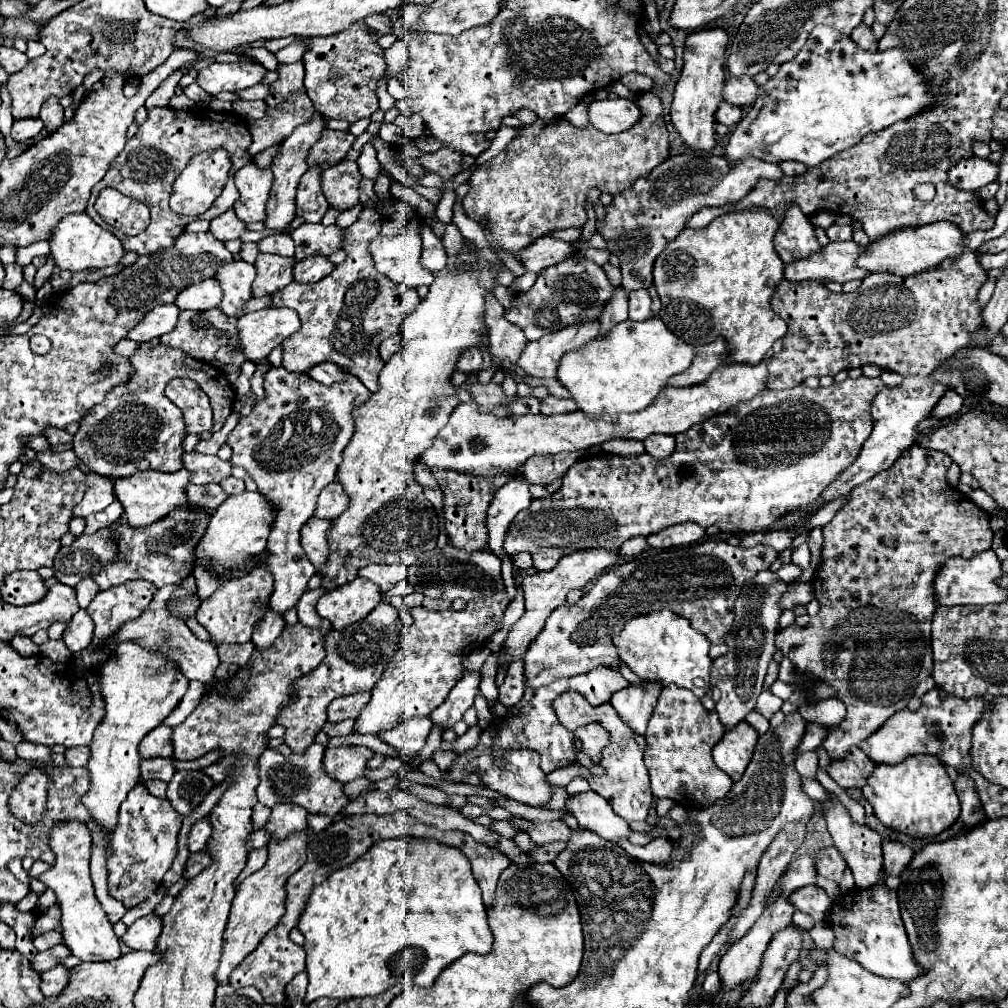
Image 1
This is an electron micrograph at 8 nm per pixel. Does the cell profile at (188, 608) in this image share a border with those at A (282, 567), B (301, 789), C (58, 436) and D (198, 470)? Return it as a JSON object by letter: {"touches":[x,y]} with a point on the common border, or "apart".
{"A":"apart","B":"apart","C":"apart","D":"apart"}

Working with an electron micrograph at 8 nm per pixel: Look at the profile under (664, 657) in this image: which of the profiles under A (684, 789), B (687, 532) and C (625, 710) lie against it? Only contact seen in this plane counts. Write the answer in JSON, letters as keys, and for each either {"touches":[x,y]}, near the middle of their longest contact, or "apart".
{"A":{"touches":[683,688]},"B":"apart","C":{"touches":[654,682]}}

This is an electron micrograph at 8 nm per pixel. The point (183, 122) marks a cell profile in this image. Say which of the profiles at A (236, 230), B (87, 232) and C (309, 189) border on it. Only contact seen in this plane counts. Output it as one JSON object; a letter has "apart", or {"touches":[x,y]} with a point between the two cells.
{"A":{"touches":[221,214]},"B":{"touches":[106,229]},"C":"apart"}

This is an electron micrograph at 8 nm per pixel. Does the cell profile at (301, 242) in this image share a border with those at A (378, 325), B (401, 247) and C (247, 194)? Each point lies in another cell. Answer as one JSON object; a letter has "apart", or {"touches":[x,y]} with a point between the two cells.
{"A":{"touches":[343,237]},"B":"apart","C":"apart"}

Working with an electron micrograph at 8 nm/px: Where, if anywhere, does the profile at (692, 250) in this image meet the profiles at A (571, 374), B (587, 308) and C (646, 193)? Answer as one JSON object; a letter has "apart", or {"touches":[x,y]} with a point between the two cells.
{"A":{"touches":[674,333]},"B":"apart","C":{"touches":[660,253]}}

